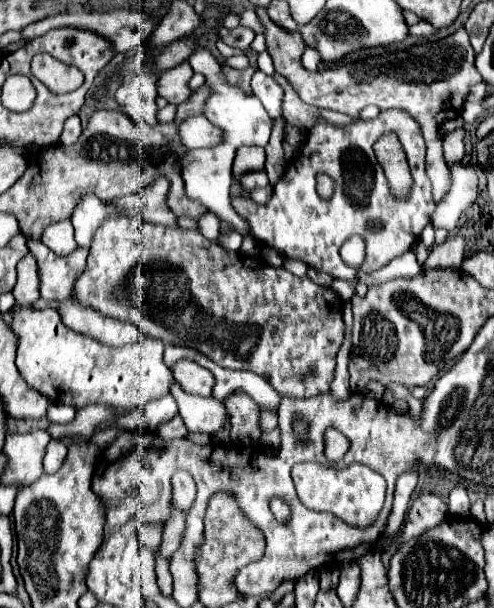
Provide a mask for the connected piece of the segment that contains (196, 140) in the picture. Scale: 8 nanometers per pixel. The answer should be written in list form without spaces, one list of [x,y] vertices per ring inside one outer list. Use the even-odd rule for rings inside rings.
[[[197,115],[195,119],[185,119],[183,127],[179,127],[179,135],[181,133],[183,133],[181,143],[187,149],[209,147],[221,141],[221,131],[215,125],[211,125],[203,115]]]

